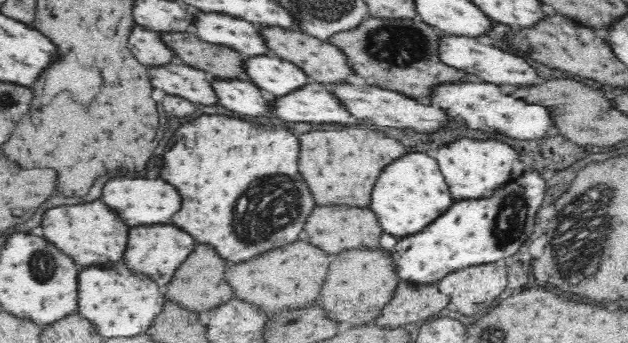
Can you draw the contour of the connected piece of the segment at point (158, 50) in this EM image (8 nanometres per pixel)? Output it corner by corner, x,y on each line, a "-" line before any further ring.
139,26
133,29
133,37
129,39
129,47
133,49
135,57
149,68
155,68
157,65
161,67
177,61
173,49
161,41
161,35
160,32

